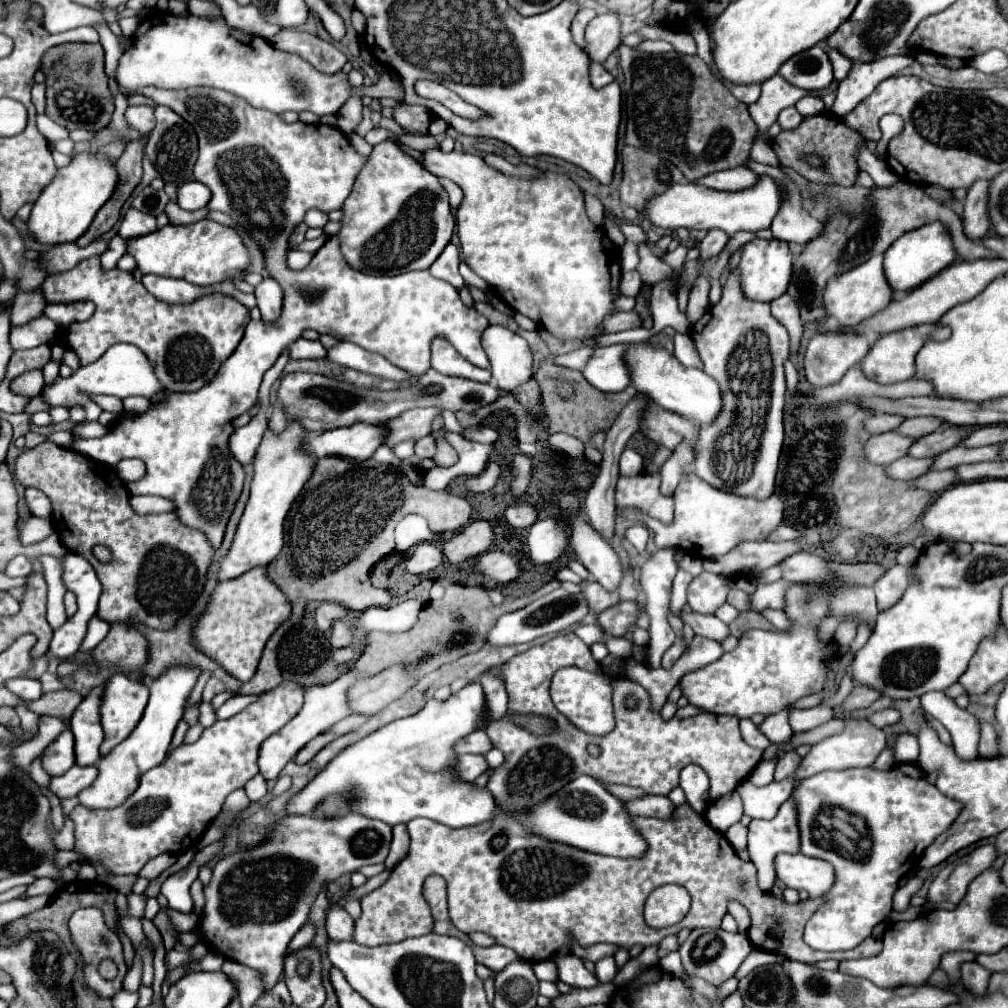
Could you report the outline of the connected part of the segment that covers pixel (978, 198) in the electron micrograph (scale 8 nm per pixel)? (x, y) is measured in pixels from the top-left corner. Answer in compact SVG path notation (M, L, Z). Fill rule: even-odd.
M975 181L965 197L963 233L971 241L983 239L991 225L987 219L987 185L989 181Z

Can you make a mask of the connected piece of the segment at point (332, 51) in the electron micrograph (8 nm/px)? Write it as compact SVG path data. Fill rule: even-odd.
M283 29L279 35L271 39L271 45L301 55L321 73L337 73L347 63L347 57L335 45L319 39L317 35L303 33L303 31Z

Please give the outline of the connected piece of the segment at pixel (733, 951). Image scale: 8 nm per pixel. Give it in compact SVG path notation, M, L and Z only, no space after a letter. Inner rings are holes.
M693 929L685 939L683 947L679 949L683 969L687 969L687 973L697 975L713 985L721 985L729 977L733 977L751 951L753 951L753 945L747 933L729 933L723 929Z

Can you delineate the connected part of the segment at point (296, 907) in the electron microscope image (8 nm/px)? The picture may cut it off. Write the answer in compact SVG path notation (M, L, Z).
M345 813L345 815L339 815L339 817L329 817L329 819L315 819L315 817L309 817L309 815L291 815L291 817L285 817L283 821L275 823L273 827L269 827L269 833L267 837L251 847L251 849L241 849L241 851L235 851L231 855L225 855L219 859L219 863L215 863L213 867L213 877L211 881L205 885L203 893L205 893L205 909L203 909L203 917L199 919L199 933L203 935L203 941L209 945L209 947L215 947L215 953L231 959L231 961L237 961L245 967L251 967L253 971L257 971L261 975L261 981L263 981L263 987L269 991L271 985L275 985L279 981L279 977L283 975L283 957L285 957L285 951L289 947L289 941L293 939L293 935L303 927L303 923L307 921L309 917L309 911L311 911L311 905L315 903L317 899L317 891L321 891L327 883L339 879L341 875L345 873L353 873L357 871L359 867L363 865L375 865L375 863L383 863L387 853L389 853L389 845L391 845L391 827L383 821L377 821L377 819L367 819L363 815L357 815L357 813Z

